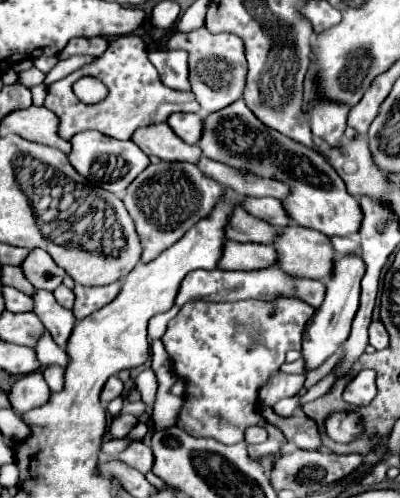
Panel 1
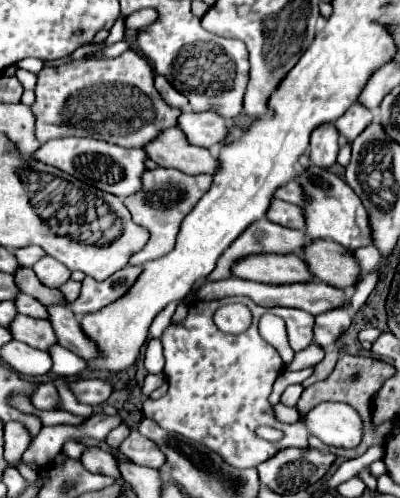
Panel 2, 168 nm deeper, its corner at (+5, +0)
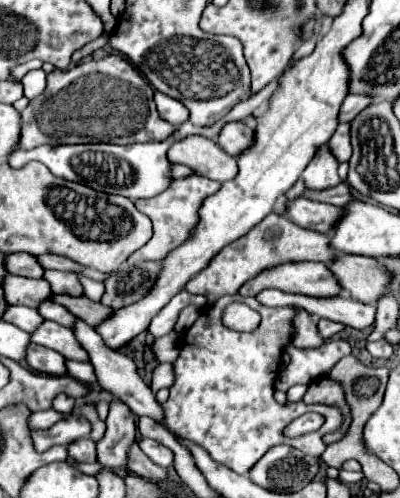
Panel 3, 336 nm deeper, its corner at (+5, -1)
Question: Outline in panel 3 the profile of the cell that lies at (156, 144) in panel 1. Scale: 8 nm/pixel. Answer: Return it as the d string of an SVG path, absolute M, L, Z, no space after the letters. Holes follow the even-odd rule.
M196 134L176 140L168 150L168 160L172 164L184 164L216 182L228 182L238 174L234 156L222 152L214 140Z

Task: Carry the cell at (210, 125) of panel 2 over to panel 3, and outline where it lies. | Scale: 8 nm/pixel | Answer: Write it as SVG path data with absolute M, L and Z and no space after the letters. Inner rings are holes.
M226 122L224 128L220 130L218 138L216 138L216 144L218 144L224 152L236 156L236 154L240 154L246 146L250 146L252 134L254 134L252 128L246 126L244 122Z

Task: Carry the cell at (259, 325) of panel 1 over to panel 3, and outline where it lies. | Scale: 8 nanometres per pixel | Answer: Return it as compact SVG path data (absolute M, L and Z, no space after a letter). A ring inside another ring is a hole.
M232 294L232 296L222 296L220 300L216 300L212 306L202 308L198 320L188 328L188 332L184 334L184 344L180 348L178 358L174 360L174 384L170 388L170 398L162 404L164 410L164 426L174 432L176 436L190 440L198 446L202 446L212 460L222 462L226 468L234 470L236 474L247 474L254 466L260 456L264 456L272 446L278 444L288 444L292 448L302 450L304 454L312 454L312 456L322 456L324 452L324 442L322 436L328 432L336 432L342 426L342 410L334 408L334 406L322 406L322 404L278 404L274 400L274 380L278 376L280 370L280 358L284 354L286 344L292 342L294 338L294 318L296 318L296 310L294 308L268 308L262 306L262 322L254 332L234 332L228 330L222 324L222 312L230 302L244 302L250 308L254 308L258 312L258 306L262 306L256 298L244 298L240 294ZM306 412L318 412L324 416L324 424L320 430L304 434L300 438L284 438L282 430L298 416L306 414Z

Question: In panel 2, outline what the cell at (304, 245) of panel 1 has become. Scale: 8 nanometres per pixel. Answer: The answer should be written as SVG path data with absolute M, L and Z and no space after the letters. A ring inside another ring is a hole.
M316 239L308 247L304 247L302 253L314 277L332 287L354 287L354 283L358 283L362 275L362 269L352 251L334 241Z

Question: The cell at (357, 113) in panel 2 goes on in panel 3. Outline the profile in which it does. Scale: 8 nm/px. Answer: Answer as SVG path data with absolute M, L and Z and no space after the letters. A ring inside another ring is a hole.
M338 124L336 132L330 138L330 150L338 158L338 162L346 162L350 158L352 146L350 146L350 124Z

